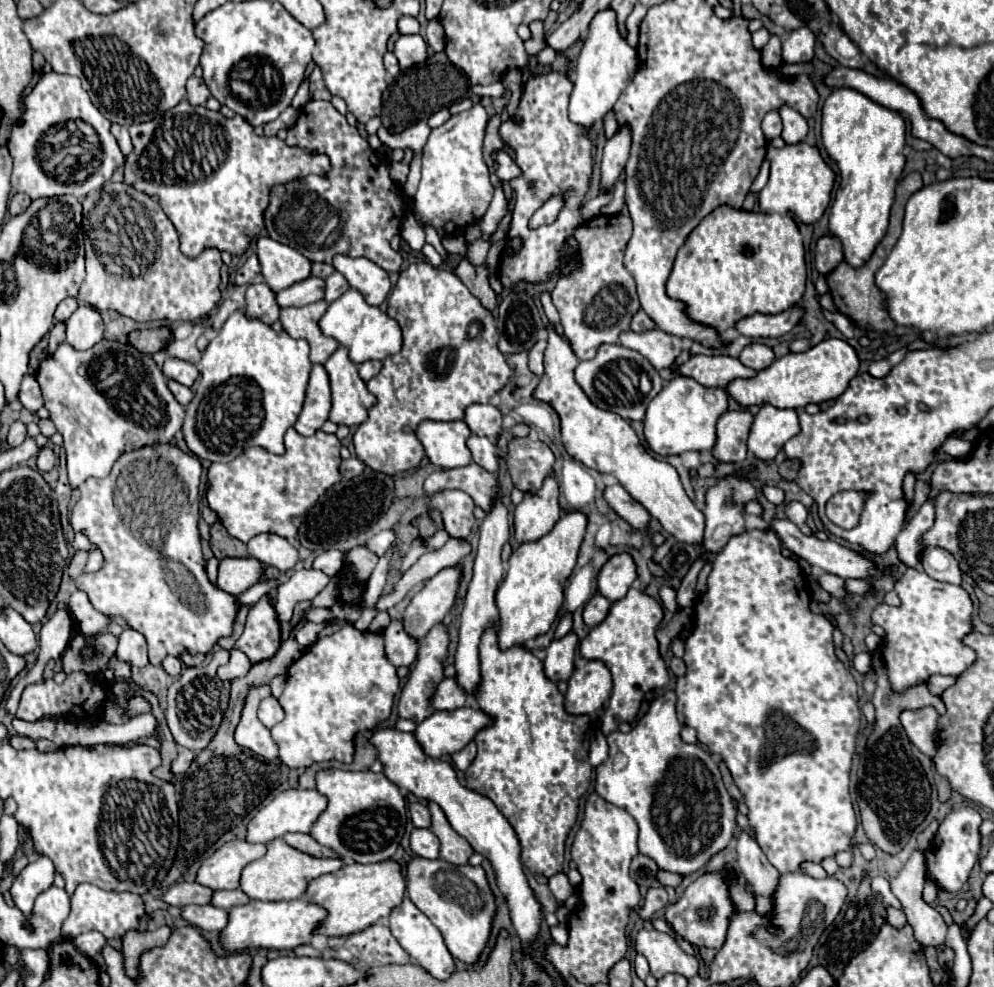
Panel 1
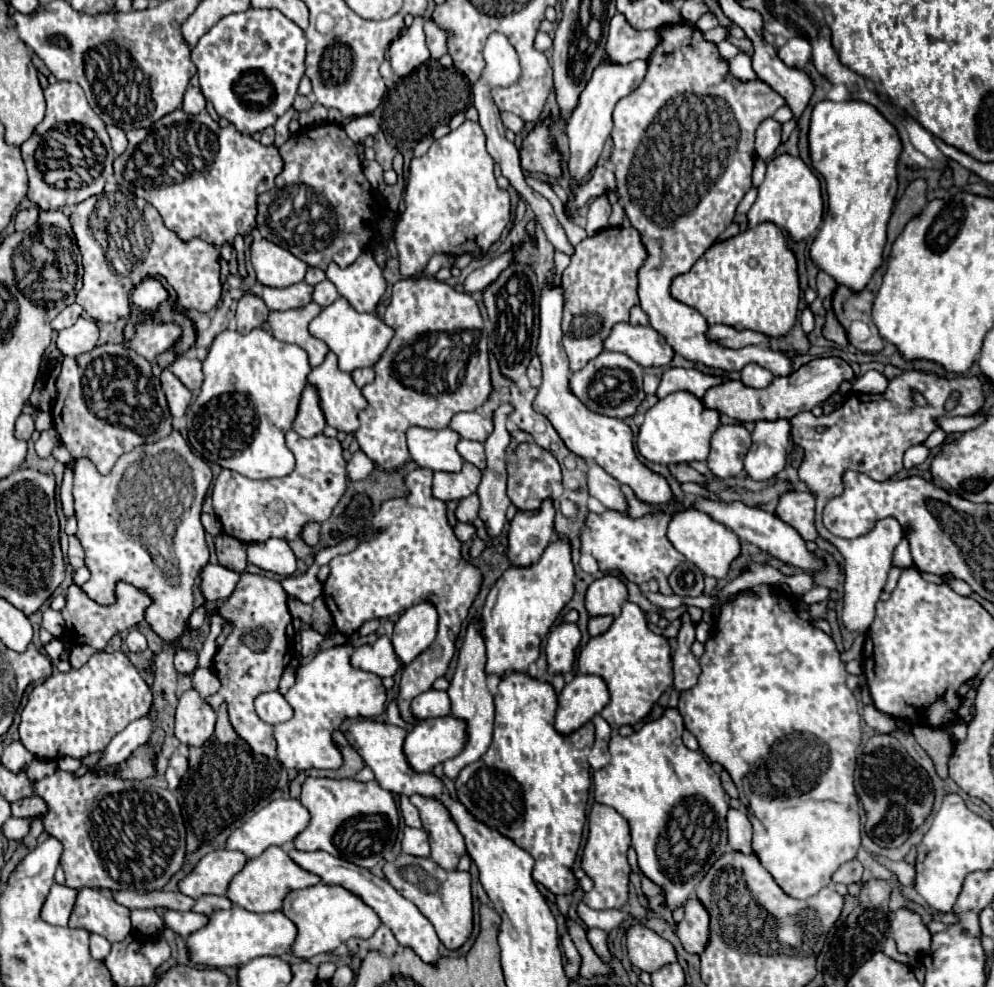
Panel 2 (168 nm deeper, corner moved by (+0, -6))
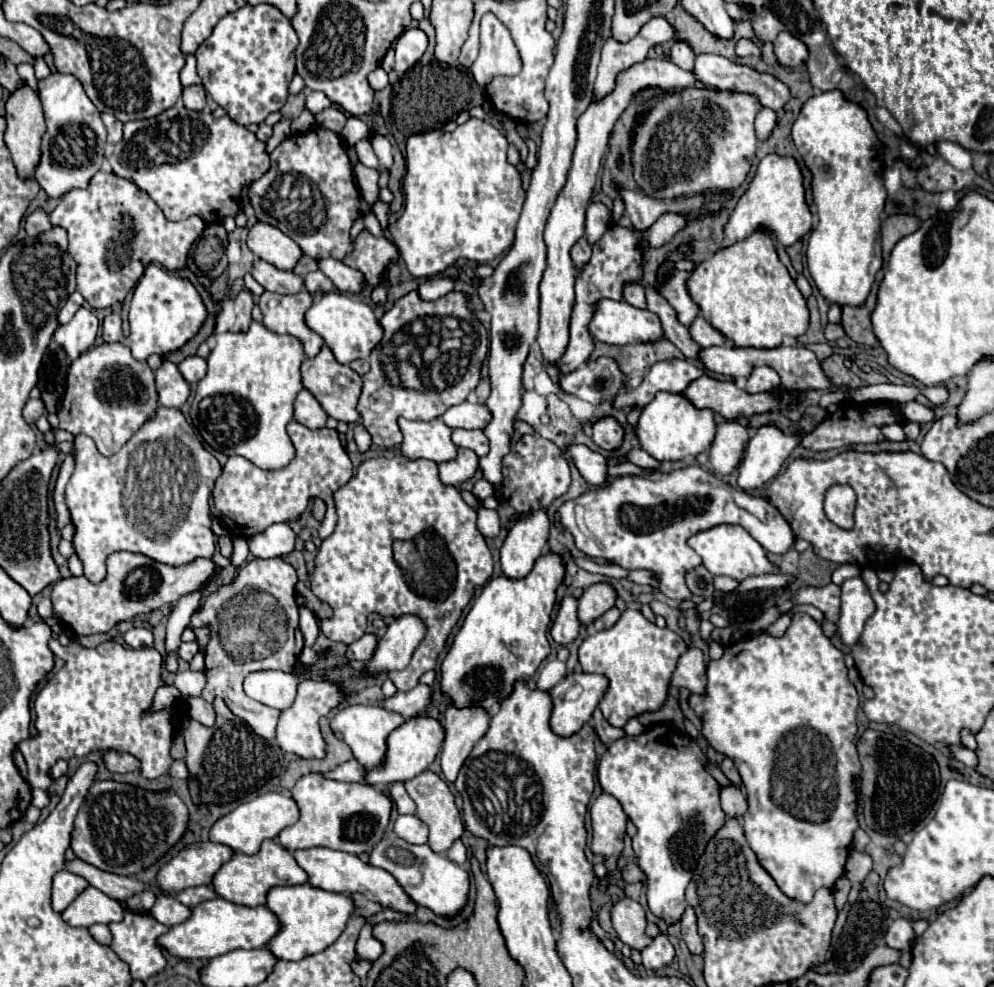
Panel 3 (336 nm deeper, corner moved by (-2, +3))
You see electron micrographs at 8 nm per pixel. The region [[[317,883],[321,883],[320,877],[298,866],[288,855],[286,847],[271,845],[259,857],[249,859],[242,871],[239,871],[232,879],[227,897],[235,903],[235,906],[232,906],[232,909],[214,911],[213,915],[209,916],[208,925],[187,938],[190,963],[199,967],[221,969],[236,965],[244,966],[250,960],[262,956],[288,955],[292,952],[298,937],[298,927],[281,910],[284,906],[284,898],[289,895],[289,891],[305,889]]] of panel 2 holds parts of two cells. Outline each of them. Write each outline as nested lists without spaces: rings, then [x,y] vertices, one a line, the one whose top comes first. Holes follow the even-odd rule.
[[[271,845],[259,857],[249,859],[242,871],[234,876],[228,887],[227,897],[235,906],[253,913],[280,911],[289,891],[305,889],[317,883],[321,883],[320,877],[298,866],[288,855],[286,847]]]
[[[243,907],[214,911],[206,927],[198,929],[187,938],[190,963],[199,967],[221,969],[230,966],[244,966],[262,956],[282,957],[292,952],[298,937],[298,927],[288,919],[282,910],[253,913]]]

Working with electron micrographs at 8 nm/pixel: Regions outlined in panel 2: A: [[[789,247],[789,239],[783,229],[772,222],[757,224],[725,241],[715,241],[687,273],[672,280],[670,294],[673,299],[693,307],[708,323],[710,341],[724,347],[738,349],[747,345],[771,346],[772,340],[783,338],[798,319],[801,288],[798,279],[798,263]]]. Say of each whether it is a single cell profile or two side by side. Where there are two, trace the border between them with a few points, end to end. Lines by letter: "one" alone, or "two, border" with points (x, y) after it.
A: two, border (709, 326), (716, 323), (730, 324), (739, 329), (749, 328), (758, 330), (773, 339)

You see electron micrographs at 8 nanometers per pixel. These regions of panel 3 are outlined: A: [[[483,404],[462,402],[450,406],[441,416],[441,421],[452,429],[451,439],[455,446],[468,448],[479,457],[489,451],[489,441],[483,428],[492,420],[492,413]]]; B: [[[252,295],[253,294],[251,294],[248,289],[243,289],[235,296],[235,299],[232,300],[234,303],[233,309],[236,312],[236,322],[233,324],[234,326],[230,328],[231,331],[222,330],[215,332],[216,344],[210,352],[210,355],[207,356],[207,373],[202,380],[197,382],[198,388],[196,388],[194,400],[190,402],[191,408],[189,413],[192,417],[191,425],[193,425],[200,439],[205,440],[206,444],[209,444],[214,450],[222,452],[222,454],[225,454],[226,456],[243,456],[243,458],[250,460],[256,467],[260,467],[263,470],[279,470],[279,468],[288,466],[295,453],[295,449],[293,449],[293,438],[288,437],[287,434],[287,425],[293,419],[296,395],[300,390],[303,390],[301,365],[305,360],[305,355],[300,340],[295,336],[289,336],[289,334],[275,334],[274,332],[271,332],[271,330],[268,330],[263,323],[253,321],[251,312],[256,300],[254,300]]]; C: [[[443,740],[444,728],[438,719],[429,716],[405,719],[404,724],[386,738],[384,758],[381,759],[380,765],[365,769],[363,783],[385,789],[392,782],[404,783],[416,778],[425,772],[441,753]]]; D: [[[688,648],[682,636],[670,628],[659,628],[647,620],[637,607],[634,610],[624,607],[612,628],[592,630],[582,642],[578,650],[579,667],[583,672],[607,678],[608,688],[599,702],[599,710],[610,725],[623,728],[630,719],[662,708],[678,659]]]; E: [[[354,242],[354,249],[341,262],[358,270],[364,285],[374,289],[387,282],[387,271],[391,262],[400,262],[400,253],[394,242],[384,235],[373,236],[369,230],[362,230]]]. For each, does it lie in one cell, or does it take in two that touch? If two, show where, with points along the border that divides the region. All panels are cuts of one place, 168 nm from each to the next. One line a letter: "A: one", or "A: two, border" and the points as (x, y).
A: two, border (452, 429), (459, 427), (482, 430)
B: two, border (252, 320), (246, 331), (231, 331)
C: one
D: one
E: one

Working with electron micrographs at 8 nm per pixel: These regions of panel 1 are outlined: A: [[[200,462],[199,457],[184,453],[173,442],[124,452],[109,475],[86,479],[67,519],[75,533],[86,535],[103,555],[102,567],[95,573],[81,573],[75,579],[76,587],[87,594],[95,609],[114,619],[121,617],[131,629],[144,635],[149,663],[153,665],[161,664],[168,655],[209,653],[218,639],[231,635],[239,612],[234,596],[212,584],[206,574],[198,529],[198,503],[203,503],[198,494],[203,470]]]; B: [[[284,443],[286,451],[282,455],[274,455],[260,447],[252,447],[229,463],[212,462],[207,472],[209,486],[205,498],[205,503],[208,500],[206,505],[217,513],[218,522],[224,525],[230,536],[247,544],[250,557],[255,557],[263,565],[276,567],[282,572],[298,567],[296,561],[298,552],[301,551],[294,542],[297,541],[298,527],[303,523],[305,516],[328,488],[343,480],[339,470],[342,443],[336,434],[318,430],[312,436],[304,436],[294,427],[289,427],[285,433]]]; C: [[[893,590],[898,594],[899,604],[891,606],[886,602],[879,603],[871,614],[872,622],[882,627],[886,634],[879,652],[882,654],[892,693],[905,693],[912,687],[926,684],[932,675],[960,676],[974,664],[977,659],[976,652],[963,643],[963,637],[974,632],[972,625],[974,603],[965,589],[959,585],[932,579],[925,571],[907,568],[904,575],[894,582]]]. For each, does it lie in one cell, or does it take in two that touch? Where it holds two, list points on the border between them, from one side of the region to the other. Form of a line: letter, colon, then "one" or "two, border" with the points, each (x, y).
A: one
B: two, border (293, 542), (279, 534), (261, 532), (255, 534), (247, 543)
C: one

